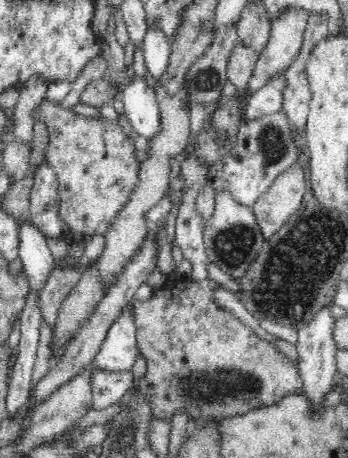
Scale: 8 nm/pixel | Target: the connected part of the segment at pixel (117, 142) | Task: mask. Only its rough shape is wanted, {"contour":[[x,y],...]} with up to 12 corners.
{"contour":[[44,100],[60,217],[103,235],[137,184],[119,122]]}

